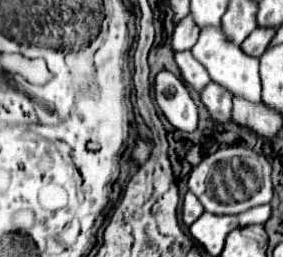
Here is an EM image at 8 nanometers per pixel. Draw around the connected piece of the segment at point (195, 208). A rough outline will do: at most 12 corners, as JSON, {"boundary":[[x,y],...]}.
{"boundary":[[186,192],[182,222],[194,224],[204,212],[200,200]]}

